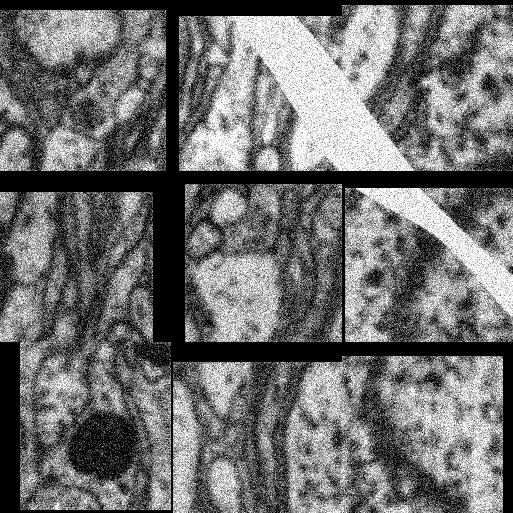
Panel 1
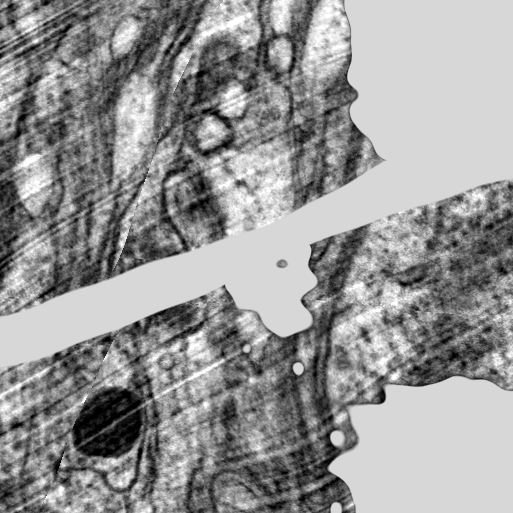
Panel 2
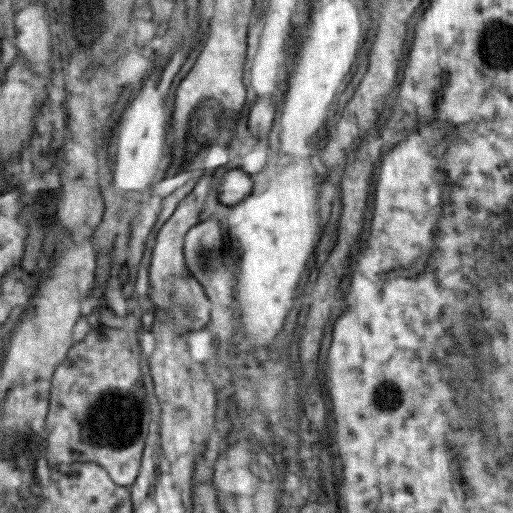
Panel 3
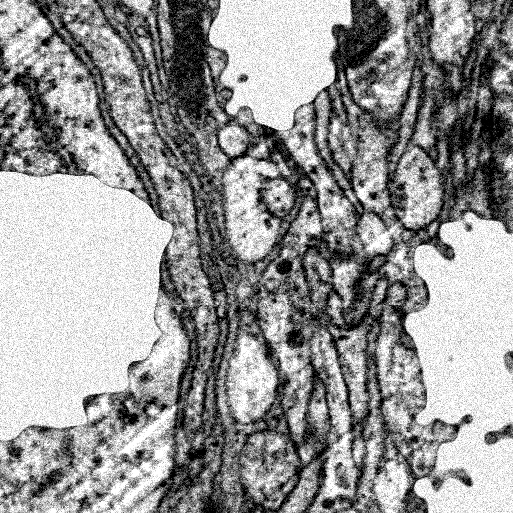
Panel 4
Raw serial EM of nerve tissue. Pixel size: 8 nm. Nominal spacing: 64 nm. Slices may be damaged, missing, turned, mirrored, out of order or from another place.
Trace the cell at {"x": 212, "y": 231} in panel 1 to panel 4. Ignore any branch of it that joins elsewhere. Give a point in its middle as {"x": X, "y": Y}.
{"x": 278, "y": 194}

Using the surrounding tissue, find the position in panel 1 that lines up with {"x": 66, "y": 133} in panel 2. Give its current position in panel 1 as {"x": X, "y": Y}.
{"x": 64, "y": 205}

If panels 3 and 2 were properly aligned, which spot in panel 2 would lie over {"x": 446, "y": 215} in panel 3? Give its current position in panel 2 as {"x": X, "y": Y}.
{"x": 446, "y": 228}

